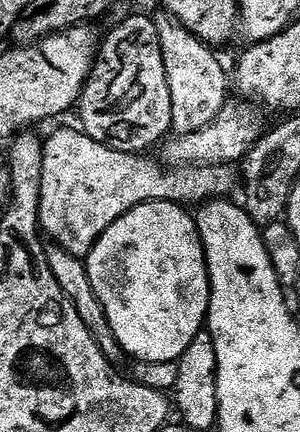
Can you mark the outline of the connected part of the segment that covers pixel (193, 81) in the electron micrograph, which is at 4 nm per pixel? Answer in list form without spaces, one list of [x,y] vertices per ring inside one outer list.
[[[161,16],[156,19],[159,32],[159,48],[163,52],[163,68],[167,68],[167,88],[171,88],[171,120],[173,121],[172,133],[174,135],[199,132],[199,128],[207,128],[219,116],[225,107],[225,82],[227,86],[227,70],[221,67],[221,62],[216,58],[214,47],[196,38],[183,24],[175,18]]]

